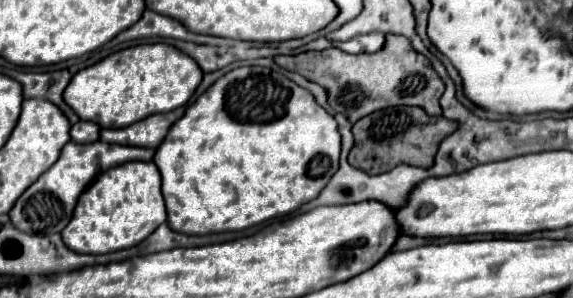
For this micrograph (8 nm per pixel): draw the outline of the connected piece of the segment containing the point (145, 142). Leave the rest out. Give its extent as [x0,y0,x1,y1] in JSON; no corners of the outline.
[101,108,185,148]

